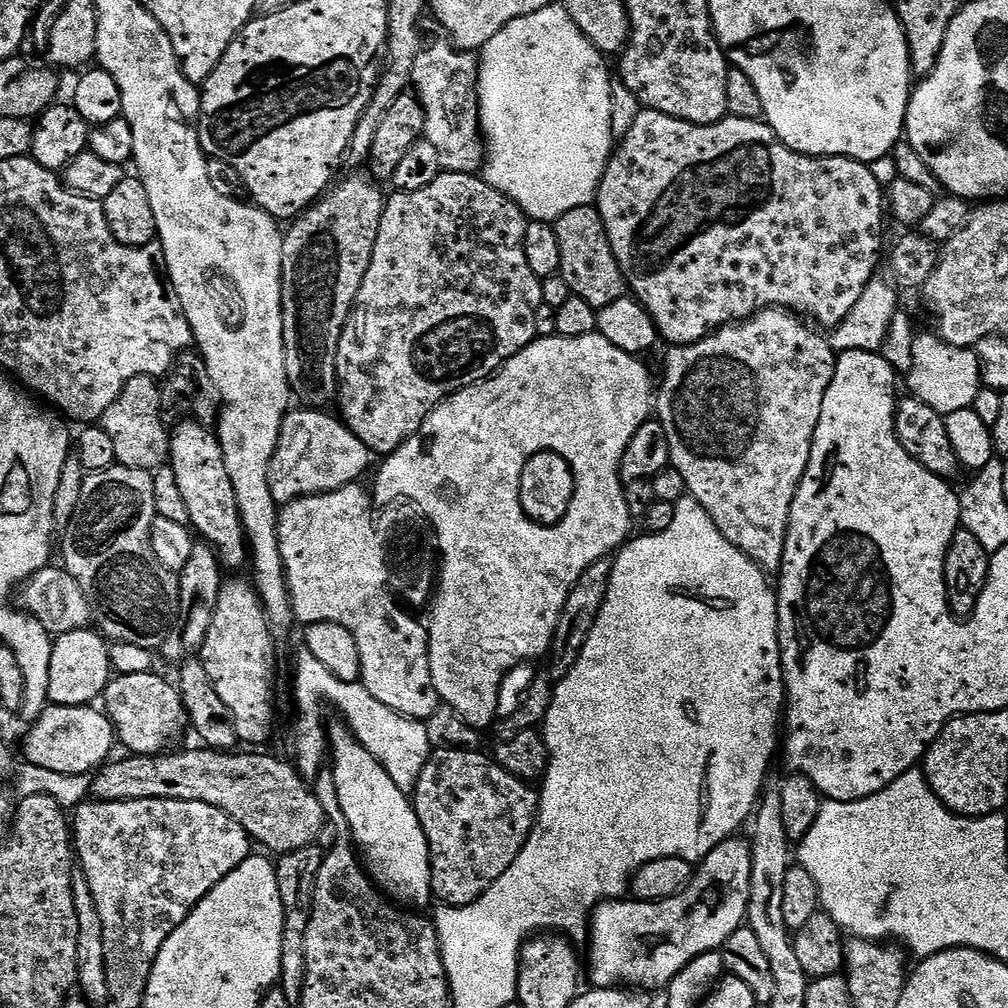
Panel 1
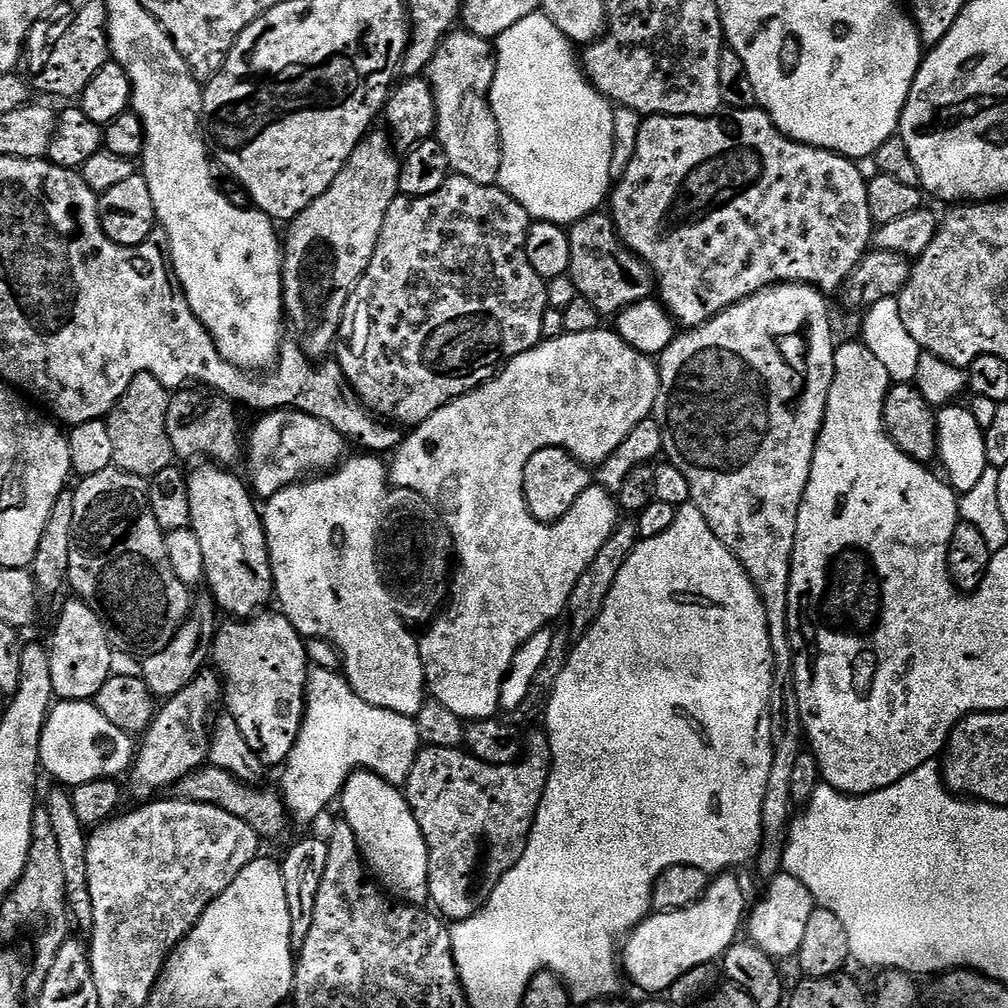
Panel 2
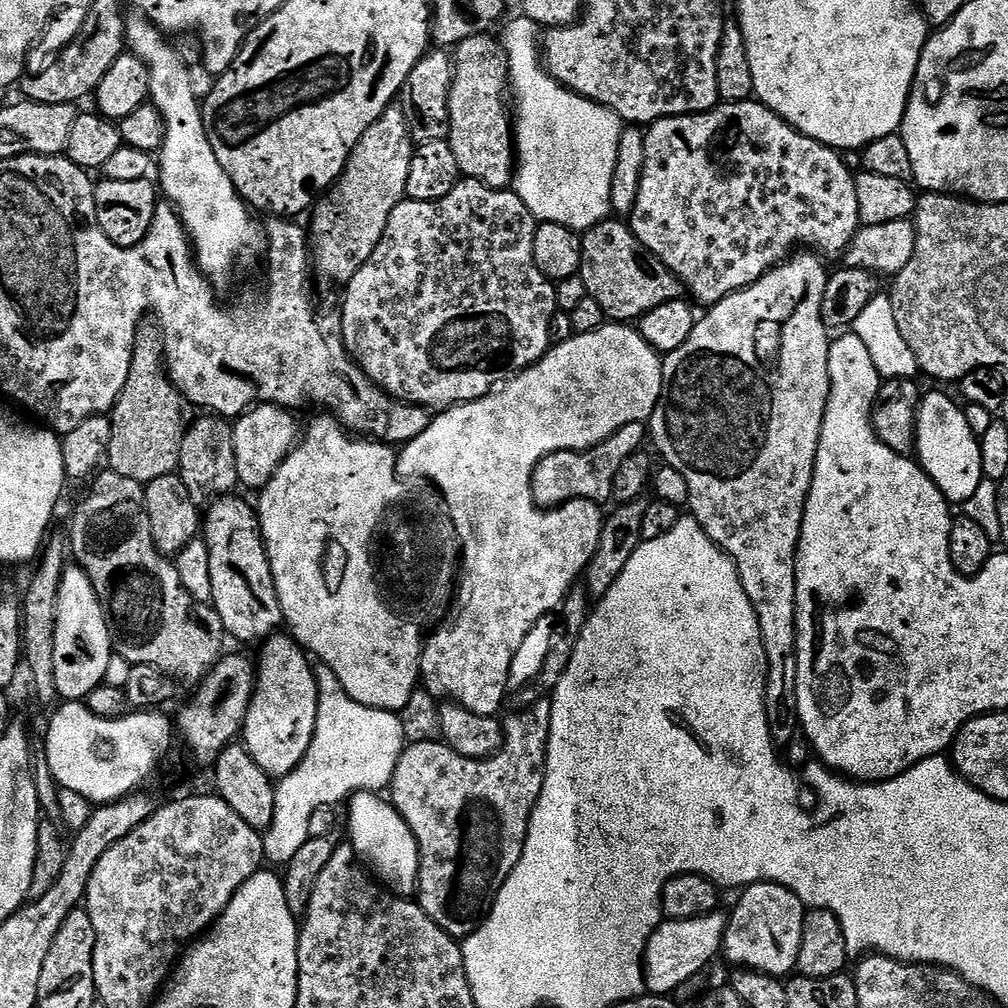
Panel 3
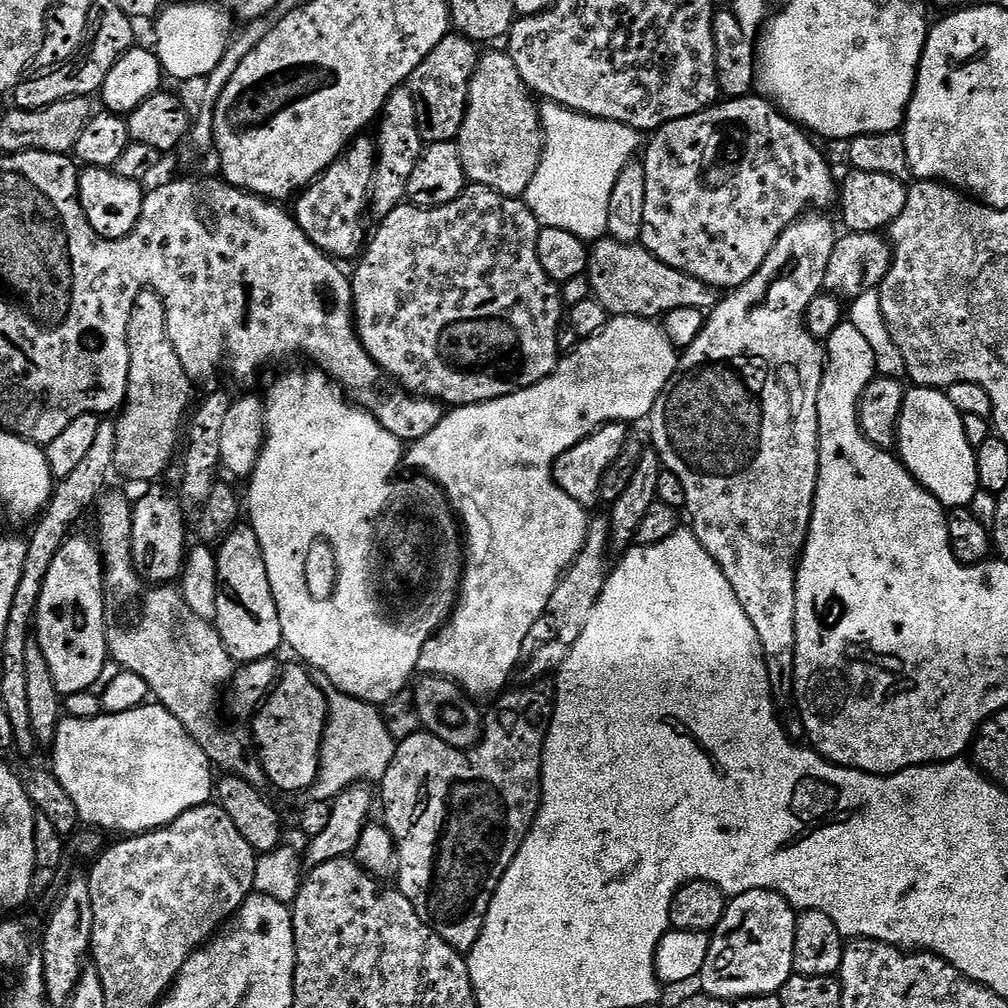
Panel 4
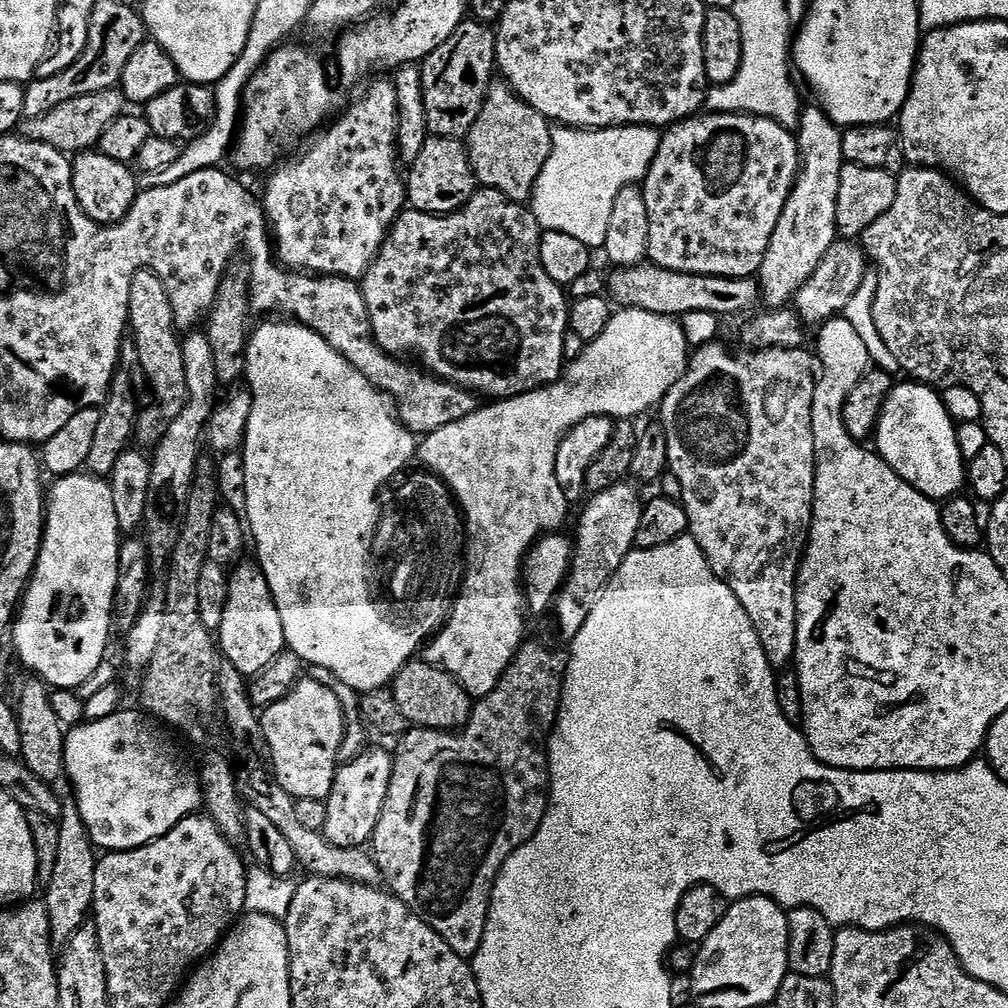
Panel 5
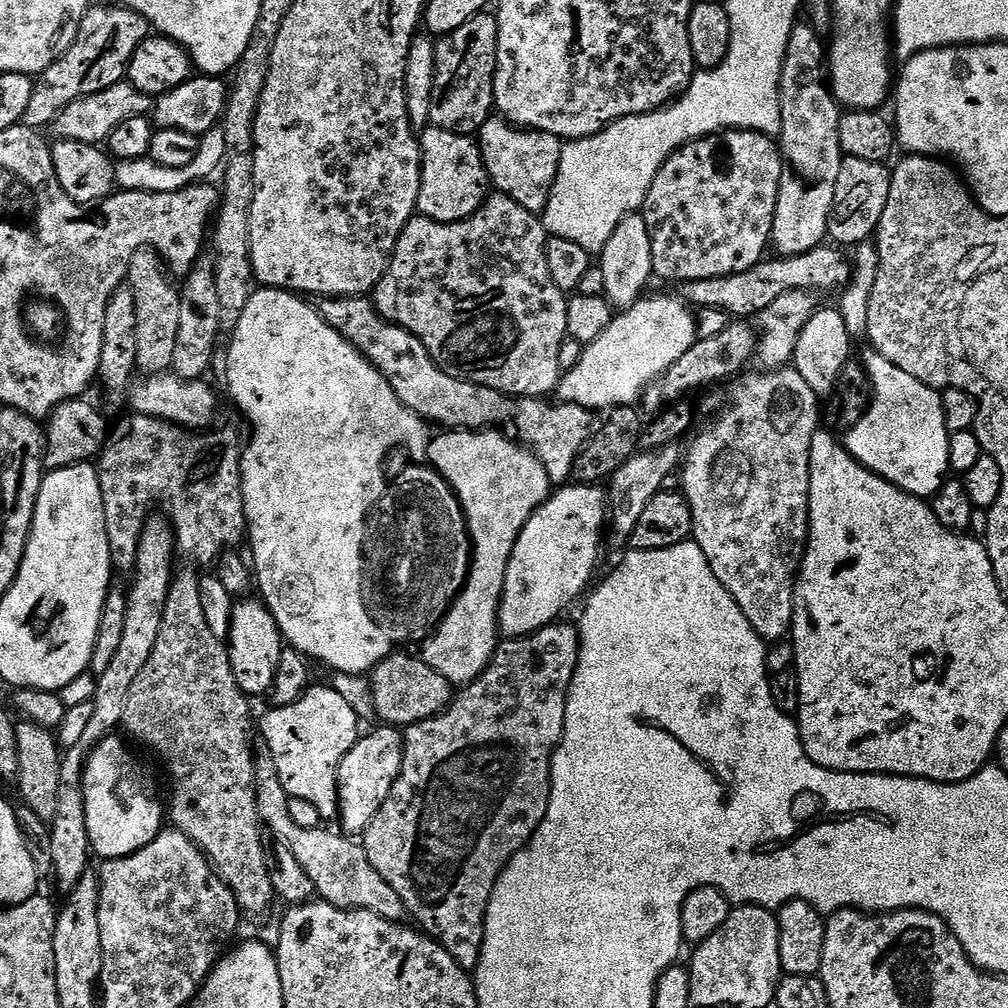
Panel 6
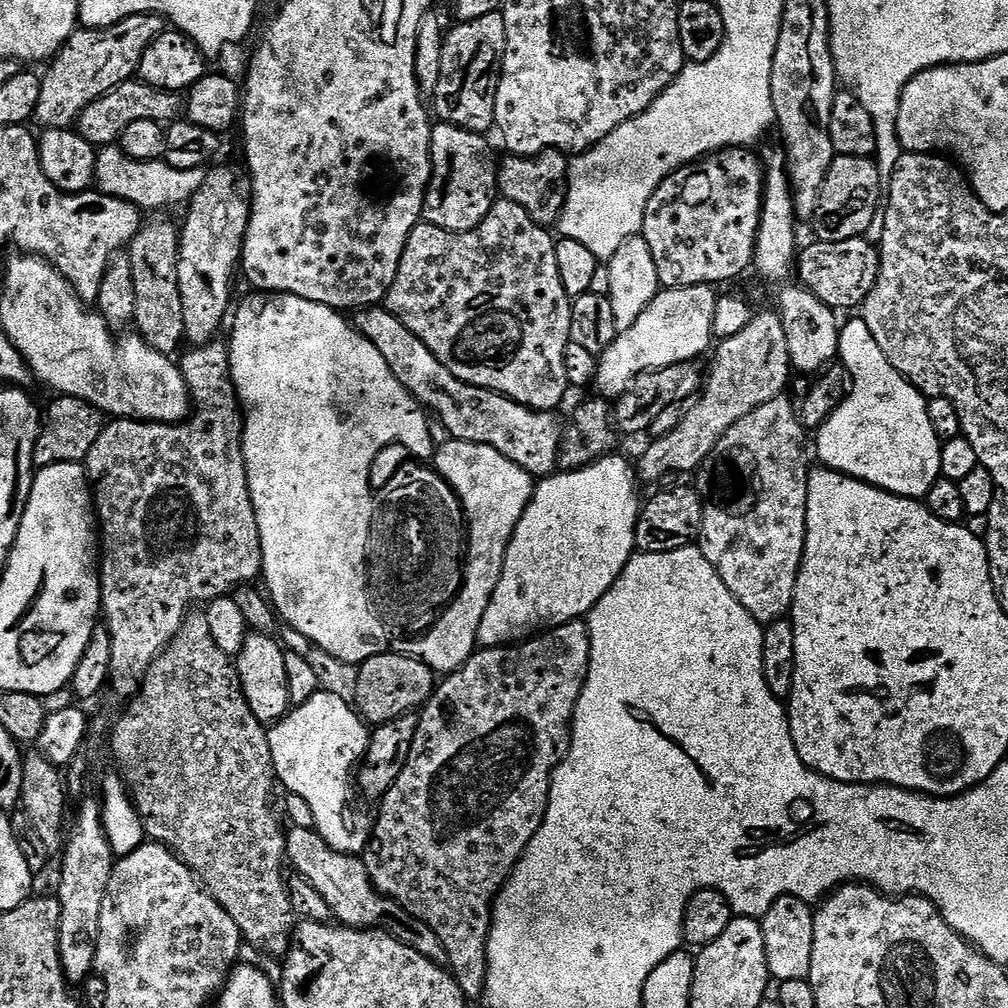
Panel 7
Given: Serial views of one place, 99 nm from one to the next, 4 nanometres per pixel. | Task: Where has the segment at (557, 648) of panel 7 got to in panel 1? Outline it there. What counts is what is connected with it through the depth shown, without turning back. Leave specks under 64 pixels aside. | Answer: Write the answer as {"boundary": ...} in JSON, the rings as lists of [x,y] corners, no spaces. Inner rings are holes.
{"boundary":[[[449,748],[437,751],[422,770],[421,776],[417,780],[416,791],[414,793],[416,817],[420,819],[420,825],[426,834],[426,842],[430,850],[430,862],[432,863],[432,895],[437,901],[439,899],[441,900],[441,905],[458,909],[471,906],[479,896],[486,894],[486,890],[490,890],[490,886],[494,886],[494,882],[498,882],[498,878],[502,878],[502,874],[506,874],[506,870],[510,870],[514,858],[518,858],[518,854],[528,840],[528,835],[532,832],[534,825],[536,825],[536,814],[538,811],[537,789],[533,787],[531,783],[522,781],[514,774],[507,772],[506,769],[501,768],[495,759],[488,757],[487,760],[482,753],[483,751],[480,750],[474,752],[459,752],[458,750],[450,750]]]}

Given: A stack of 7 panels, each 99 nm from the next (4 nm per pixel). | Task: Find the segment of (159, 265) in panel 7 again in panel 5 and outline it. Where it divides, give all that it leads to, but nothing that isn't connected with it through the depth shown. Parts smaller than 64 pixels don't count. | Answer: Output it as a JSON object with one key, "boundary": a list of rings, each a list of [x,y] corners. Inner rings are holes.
{"boundary":[[[148,268],[138,270],[138,274],[134,274],[130,282],[128,323],[131,335],[132,332],[136,335],[134,343],[139,371],[144,371],[144,376],[152,383],[152,392],[158,399],[174,399],[176,391],[179,393],[184,383],[184,367],[180,349],[182,340],[178,335],[170,294],[166,294],[166,286],[162,278],[158,278],[158,274],[154,274]]]}

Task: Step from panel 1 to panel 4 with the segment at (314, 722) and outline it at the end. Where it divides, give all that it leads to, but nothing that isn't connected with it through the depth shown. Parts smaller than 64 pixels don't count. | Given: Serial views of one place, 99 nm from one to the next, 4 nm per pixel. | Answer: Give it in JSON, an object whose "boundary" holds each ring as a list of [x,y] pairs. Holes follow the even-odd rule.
{"boundary":[[[317,668],[309,669],[311,680],[325,693],[328,702],[328,722],[320,748],[320,770],[307,797],[316,801],[332,801],[352,784],[378,782],[385,776],[396,753],[396,741],[386,730],[381,711],[372,704],[339,691],[327,675]]]}

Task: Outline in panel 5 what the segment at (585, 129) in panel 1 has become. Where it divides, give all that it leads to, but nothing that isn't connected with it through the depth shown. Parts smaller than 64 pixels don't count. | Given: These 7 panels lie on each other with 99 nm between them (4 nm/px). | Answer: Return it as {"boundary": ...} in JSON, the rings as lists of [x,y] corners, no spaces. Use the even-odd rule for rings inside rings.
{"boundary":[[[629,126],[626,128],[566,128],[553,127],[552,149],[546,166],[538,178],[532,192],[530,207],[534,218],[544,232],[570,234],[578,242],[586,242],[593,250],[603,249],[606,242],[606,229],[610,227],[610,214],[614,211],[614,202],[625,188],[639,185],[656,157],[660,145],[661,133],[647,126]]]}

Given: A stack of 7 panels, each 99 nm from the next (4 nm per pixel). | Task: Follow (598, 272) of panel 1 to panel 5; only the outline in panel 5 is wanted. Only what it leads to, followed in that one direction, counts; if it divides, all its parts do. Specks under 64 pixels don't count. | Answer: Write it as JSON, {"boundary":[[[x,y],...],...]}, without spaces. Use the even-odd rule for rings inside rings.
{"boundary":[[[651,262],[635,264],[629,268],[616,268],[613,276],[606,280],[606,292],[613,305],[621,309],[646,310],[650,314],[662,314],[679,318],[690,314],[690,310],[706,310],[721,318],[736,316],[739,312],[751,313],[756,300],[761,299],[759,283],[753,277],[726,278],[706,274],[686,274],[666,270]]]}

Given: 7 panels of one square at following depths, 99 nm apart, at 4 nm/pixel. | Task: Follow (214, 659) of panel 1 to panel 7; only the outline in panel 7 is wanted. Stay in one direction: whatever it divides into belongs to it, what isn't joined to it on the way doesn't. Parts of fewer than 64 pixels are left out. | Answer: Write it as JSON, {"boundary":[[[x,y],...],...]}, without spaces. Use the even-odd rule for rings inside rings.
{"boundary":[[[318,691],[314,698],[305,704],[295,705],[282,719],[268,728],[268,741],[272,755],[272,771],[275,779],[285,789],[285,793],[302,798],[314,814],[316,832],[336,852],[347,856],[360,856],[372,839],[373,817],[362,805],[352,805],[352,788],[354,792],[354,773],[363,761],[368,749],[370,728],[359,712],[349,701],[338,698],[338,694]]]}

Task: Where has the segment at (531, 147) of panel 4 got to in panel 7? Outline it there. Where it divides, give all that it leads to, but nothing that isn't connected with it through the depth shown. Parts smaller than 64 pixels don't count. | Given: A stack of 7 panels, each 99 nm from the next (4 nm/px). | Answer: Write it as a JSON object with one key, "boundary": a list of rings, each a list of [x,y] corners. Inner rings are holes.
{"boundary":[[[547,148],[544,152],[539,152],[536,156],[513,156],[505,155],[505,160],[501,159],[498,164],[498,192],[503,199],[514,202],[534,218],[542,227],[551,229],[559,221],[564,209],[564,199],[568,193],[565,181],[568,179],[569,157],[560,152],[557,148]]]}

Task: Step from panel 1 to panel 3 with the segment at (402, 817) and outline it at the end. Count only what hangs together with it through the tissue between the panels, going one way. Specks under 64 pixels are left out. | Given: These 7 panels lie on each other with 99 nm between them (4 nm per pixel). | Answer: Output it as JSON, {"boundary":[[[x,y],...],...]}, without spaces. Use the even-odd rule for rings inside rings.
{"boundary":[[[364,791],[356,793],[347,801],[347,839],[356,852],[359,863],[367,866],[371,875],[387,891],[401,898],[412,898],[417,895],[419,883],[417,842],[402,814],[398,814],[395,806],[382,797],[384,796],[375,791]]]}

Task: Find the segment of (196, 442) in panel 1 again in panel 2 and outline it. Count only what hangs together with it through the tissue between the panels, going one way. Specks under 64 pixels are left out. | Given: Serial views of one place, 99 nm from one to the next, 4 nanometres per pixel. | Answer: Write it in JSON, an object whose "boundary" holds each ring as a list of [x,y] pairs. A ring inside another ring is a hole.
{"boundary":[[[204,462],[193,472],[187,473],[190,492],[190,527],[198,534],[204,563],[204,579],[207,591],[216,599],[216,607],[228,618],[251,618],[269,607],[268,599],[274,596],[272,582],[272,563],[268,557],[268,539],[264,533],[264,521],[261,509],[256,508],[257,501],[243,479],[232,473],[227,467]]]}

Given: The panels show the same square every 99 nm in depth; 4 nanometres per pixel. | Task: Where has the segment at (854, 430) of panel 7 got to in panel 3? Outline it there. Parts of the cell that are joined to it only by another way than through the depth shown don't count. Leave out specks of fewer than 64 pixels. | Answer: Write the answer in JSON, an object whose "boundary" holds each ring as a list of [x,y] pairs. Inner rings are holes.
{"boundary":[[[925,391],[920,397],[920,409],[916,412],[915,459],[931,478],[938,490],[953,505],[963,506],[973,497],[979,484],[984,481],[980,441],[966,422],[963,407],[955,404],[944,392]]]}

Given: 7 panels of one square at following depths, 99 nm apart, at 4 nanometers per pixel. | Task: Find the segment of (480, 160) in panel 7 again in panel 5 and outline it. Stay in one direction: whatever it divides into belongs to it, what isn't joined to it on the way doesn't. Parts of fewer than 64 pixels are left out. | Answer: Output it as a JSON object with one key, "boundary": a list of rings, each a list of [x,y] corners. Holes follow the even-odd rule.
{"boundary":[[[429,135],[418,158],[406,172],[407,203],[417,212],[447,216],[449,212],[457,212],[477,191],[478,181],[467,147],[459,140]]]}

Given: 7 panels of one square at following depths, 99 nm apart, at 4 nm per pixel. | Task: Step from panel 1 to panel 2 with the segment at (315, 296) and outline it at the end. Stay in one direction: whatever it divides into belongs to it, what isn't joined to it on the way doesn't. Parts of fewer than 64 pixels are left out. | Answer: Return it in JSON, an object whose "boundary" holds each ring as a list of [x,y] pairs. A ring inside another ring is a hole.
{"boundary":[[[381,130],[381,132],[376,131],[369,131],[368,135],[361,140],[360,145],[352,151],[350,158],[342,166],[338,178],[334,178],[334,182],[330,182],[326,194],[322,194],[313,204],[306,206],[306,210],[302,210],[302,214],[298,214],[296,219],[287,225],[288,240],[286,236],[282,244],[282,255],[284,258],[284,267],[282,269],[284,273],[284,314],[287,323],[290,325],[290,332],[296,335],[293,336],[295,343],[299,344],[301,350],[313,362],[323,361],[333,351],[340,334],[340,323],[344,320],[344,311],[348,305],[350,294],[354,290],[354,286],[362,278],[362,274],[366,274],[366,266],[370,266],[370,258],[374,258],[374,250],[378,246],[378,234],[382,234],[382,222],[386,218],[386,210],[390,210],[390,206],[396,201],[397,195],[400,192],[401,157],[398,155],[396,149],[392,147],[389,133],[384,130]]]}

